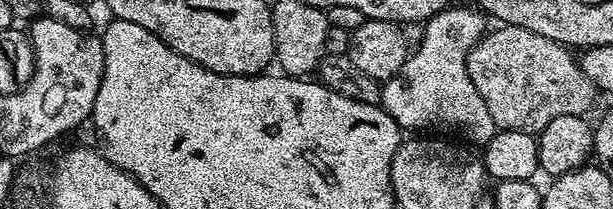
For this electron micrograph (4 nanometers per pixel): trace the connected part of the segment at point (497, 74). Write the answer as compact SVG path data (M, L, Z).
M514 24L487 31L468 54L468 78L499 129L539 133L560 114L589 113L596 89L567 45Z

